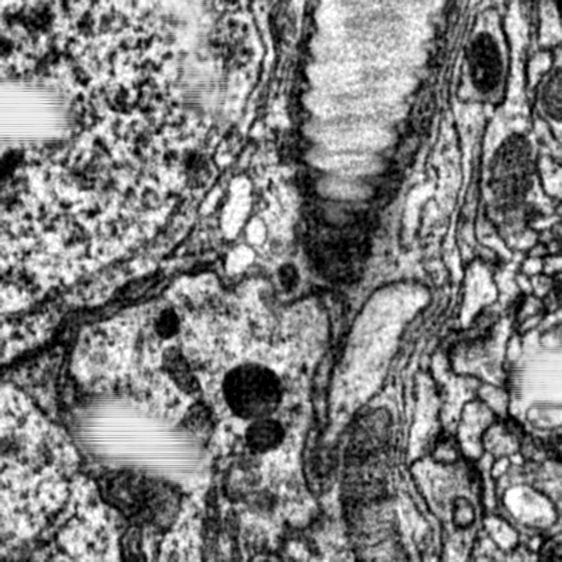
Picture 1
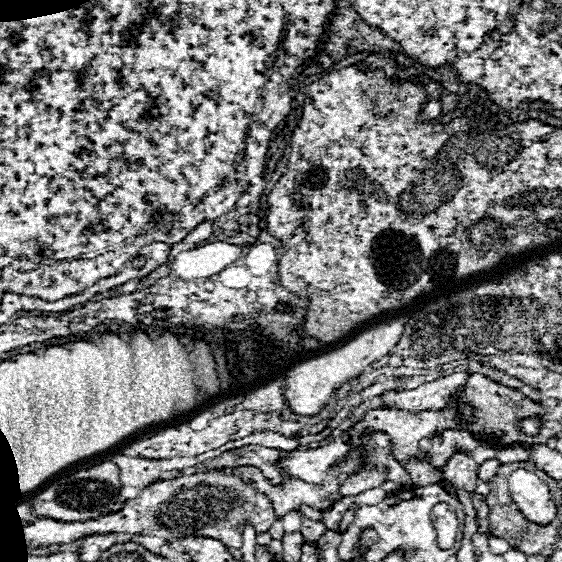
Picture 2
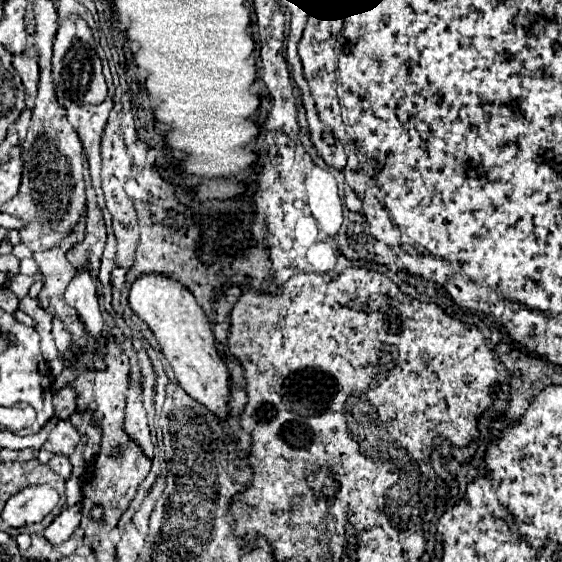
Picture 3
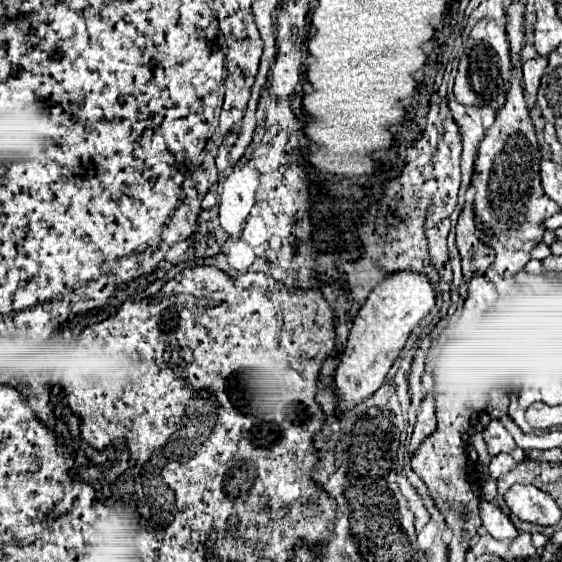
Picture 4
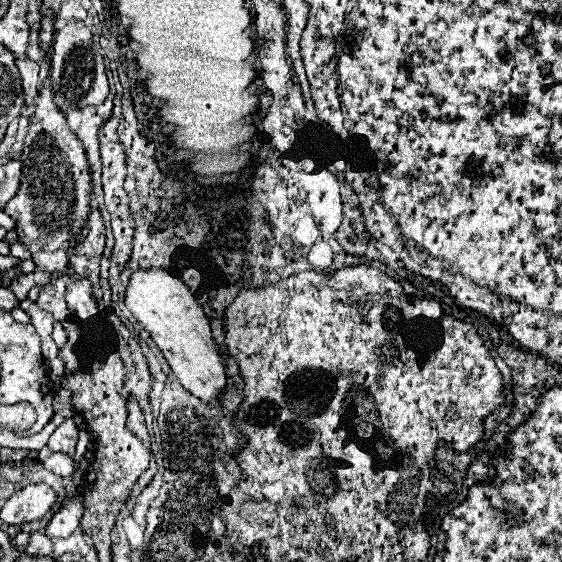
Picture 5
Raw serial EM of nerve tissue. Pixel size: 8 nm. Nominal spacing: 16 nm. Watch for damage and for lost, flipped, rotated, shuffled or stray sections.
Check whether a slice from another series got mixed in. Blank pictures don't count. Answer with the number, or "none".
none

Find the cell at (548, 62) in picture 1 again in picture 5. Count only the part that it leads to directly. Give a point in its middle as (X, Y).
(30, 72)

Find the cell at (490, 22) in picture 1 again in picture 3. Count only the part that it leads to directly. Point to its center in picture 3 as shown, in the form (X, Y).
(78, 71)

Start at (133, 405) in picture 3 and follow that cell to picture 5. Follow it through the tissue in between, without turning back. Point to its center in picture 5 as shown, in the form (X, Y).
(136, 421)

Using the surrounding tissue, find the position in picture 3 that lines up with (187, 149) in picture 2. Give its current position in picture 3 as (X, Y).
(434, 200)

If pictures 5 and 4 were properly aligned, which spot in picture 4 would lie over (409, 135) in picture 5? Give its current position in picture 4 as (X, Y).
(152, 135)

